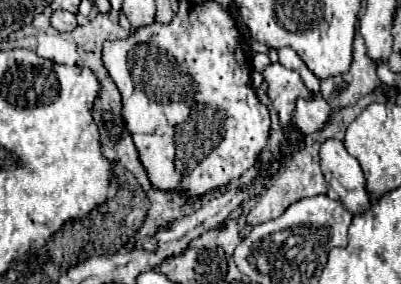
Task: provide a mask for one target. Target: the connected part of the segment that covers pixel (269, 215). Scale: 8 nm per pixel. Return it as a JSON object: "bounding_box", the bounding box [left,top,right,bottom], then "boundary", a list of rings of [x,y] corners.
{"bounding_box":[247,143,327,227],"boundary":[[[319,143],[305,145],[305,147],[301,147],[301,149],[291,157],[291,161],[277,173],[277,177],[273,177],[273,181],[269,183],[269,187],[265,189],[265,193],[261,195],[261,199],[257,201],[257,205],[249,211],[249,215],[247,215],[247,225],[255,227],[255,225],[259,225],[259,223],[277,219],[289,205],[297,203],[299,199],[315,197],[315,195],[325,195],[325,193],[327,193],[327,185],[325,185],[321,167],[319,167]]]}

